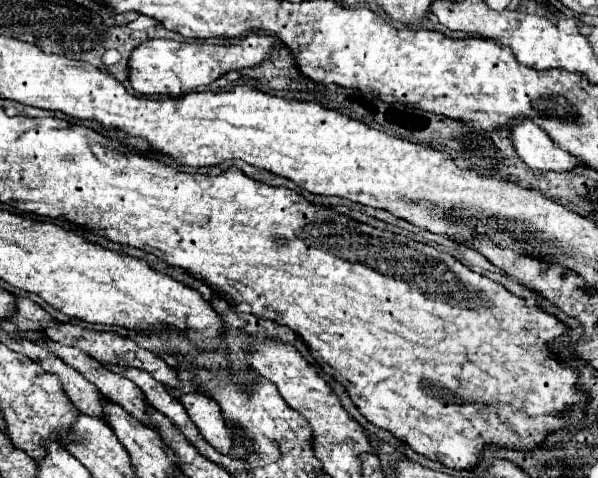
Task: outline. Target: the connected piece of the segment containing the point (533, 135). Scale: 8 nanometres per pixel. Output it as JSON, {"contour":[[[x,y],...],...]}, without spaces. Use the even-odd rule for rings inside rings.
{"contour":[[[517,117],[513,119],[511,143],[517,155],[531,167],[541,171],[571,171],[579,165],[579,157],[563,151],[541,127],[531,119]]]}

